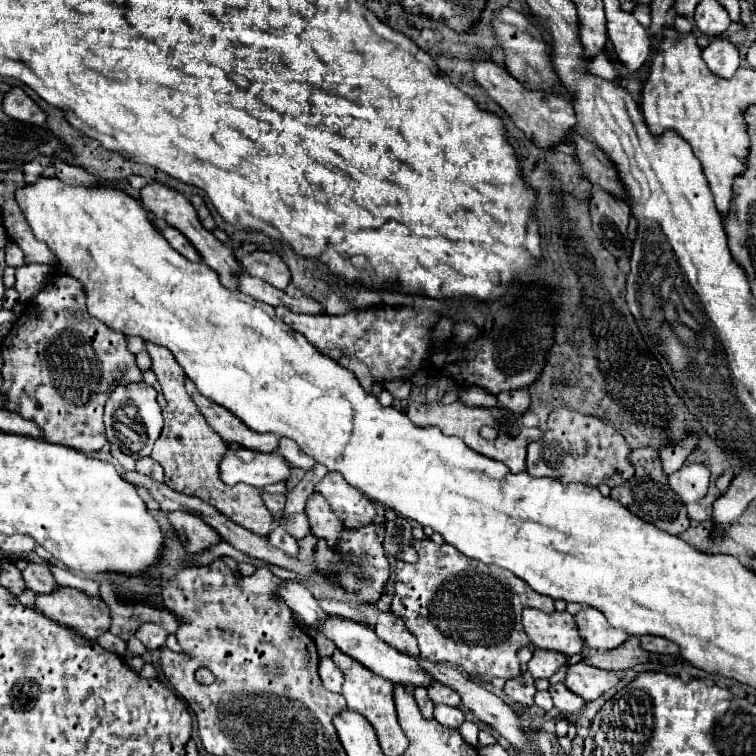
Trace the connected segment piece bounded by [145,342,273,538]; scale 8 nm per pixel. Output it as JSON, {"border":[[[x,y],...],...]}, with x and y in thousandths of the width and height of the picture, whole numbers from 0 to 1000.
{"border":[[[192,452],[192,463],[200,471],[202,479],[200,489],[205,492],[213,508],[213,519],[221,529],[221,537],[216,540],[218,566],[200,598],[200,606],[210,611],[218,622],[218,640],[231,651],[239,651],[245,656],[258,656],[274,664],[311,693],[332,701],[340,709],[353,712],[358,706],[361,680],[351,672],[345,661],[345,648],[327,640],[300,643],[290,632],[290,606],[295,606],[295,598],[300,598],[300,587],[276,566],[269,548],[261,542],[258,532],[253,529],[253,524],[245,519],[242,487],[231,479],[229,468],[216,458]]]}

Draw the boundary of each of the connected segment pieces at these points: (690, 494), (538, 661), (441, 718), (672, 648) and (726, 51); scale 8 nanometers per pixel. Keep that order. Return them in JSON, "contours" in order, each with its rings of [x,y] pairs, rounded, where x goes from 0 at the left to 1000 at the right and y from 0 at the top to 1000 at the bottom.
{"contours":[[[[906,614],[896,624],[885,630],[885,643],[903,659],[906,667],[922,664],[935,653],[940,627],[938,619],[930,614]]],[[[710,857],[705,862],[705,870],[697,878],[697,886],[705,892],[705,897],[729,897],[742,881],[750,878],[750,868],[731,860],[716,860]]],[[[578,931],[573,939],[573,950],[578,955],[583,955],[586,960],[597,960],[597,963],[607,963],[610,955],[615,952],[615,944],[610,937],[602,934],[591,934],[591,931]]],[[[848,841],[845,852],[851,854],[851,860],[856,862],[866,862],[866,865],[896,865],[898,857],[893,852],[888,852],[888,847],[882,844],[869,844],[869,841]]],[[[943,53],[930,66],[930,79],[940,98],[951,103],[967,103],[978,90],[978,66],[962,53]]]]}

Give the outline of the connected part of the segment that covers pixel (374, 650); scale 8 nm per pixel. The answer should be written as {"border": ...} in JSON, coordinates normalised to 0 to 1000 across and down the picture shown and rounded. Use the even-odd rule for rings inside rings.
{"border":[[[435,812],[433,820],[425,820],[425,823],[419,825],[419,831],[422,831],[422,839],[427,839],[433,847],[438,847],[454,865],[470,870],[472,876],[478,876],[478,878],[485,881],[488,886],[493,886],[493,889],[499,889],[499,892],[504,892],[504,894],[509,894],[509,897],[517,899],[517,902],[528,902],[528,905],[533,905],[533,907],[541,907],[541,905],[546,905],[546,907],[560,907],[560,905],[562,905],[562,907],[570,907],[570,905],[573,905],[570,897],[565,897],[565,892],[554,892],[554,886],[549,886],[549,873],[546,873],[544,868],[530,865],[530,862],[525,862],[522,857],[517,857],[515,852],[504,849],[504,847],[499,844],[499,839],[496,839],[488,828],[483,828],[483,825],[475,825],[475,823],[470,823],[470,820],[448,817],[448,815]]]}

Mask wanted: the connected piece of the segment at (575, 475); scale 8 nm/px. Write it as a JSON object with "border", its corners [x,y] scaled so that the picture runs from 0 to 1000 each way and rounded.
{"border":[[[739,540],[731,542],[726,548],[724,556],[724,569],[718,571],[718,577],[708,585],[700,585],[697,590],[697,627],[702,630],[726,630],[726,632],[737,632],[742,638],[769,638],[769,640],[779,640],[779,643],[792,643],[798,638],[803,638],[803,643],[813,646],[816,640],[827,638],[829,632],[835,632],[835,627],[840,624],[835,611],[832,611],[832,601],[835,593],[829,590],[824,574],[806,558],[798,558],[795,553],[784,553],[784,550],[774,550],[766,545],[758,545],[753,540]]]}

